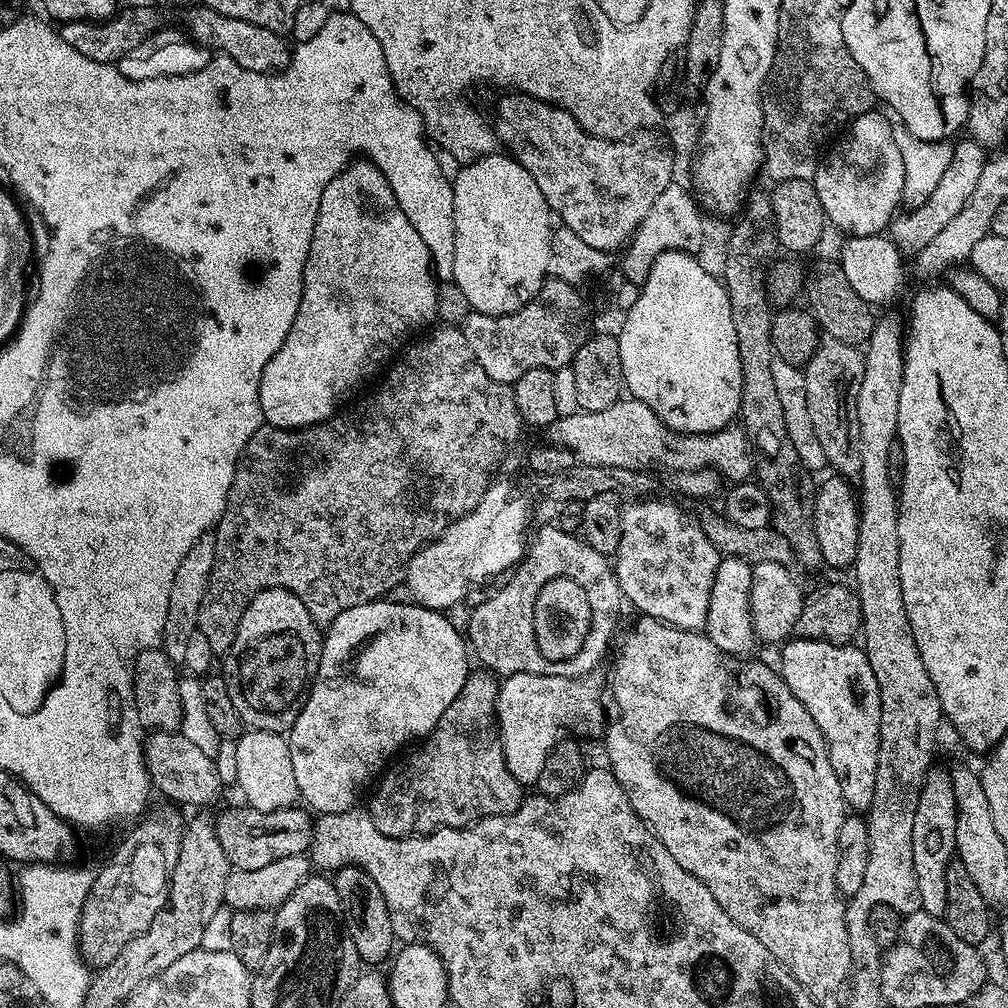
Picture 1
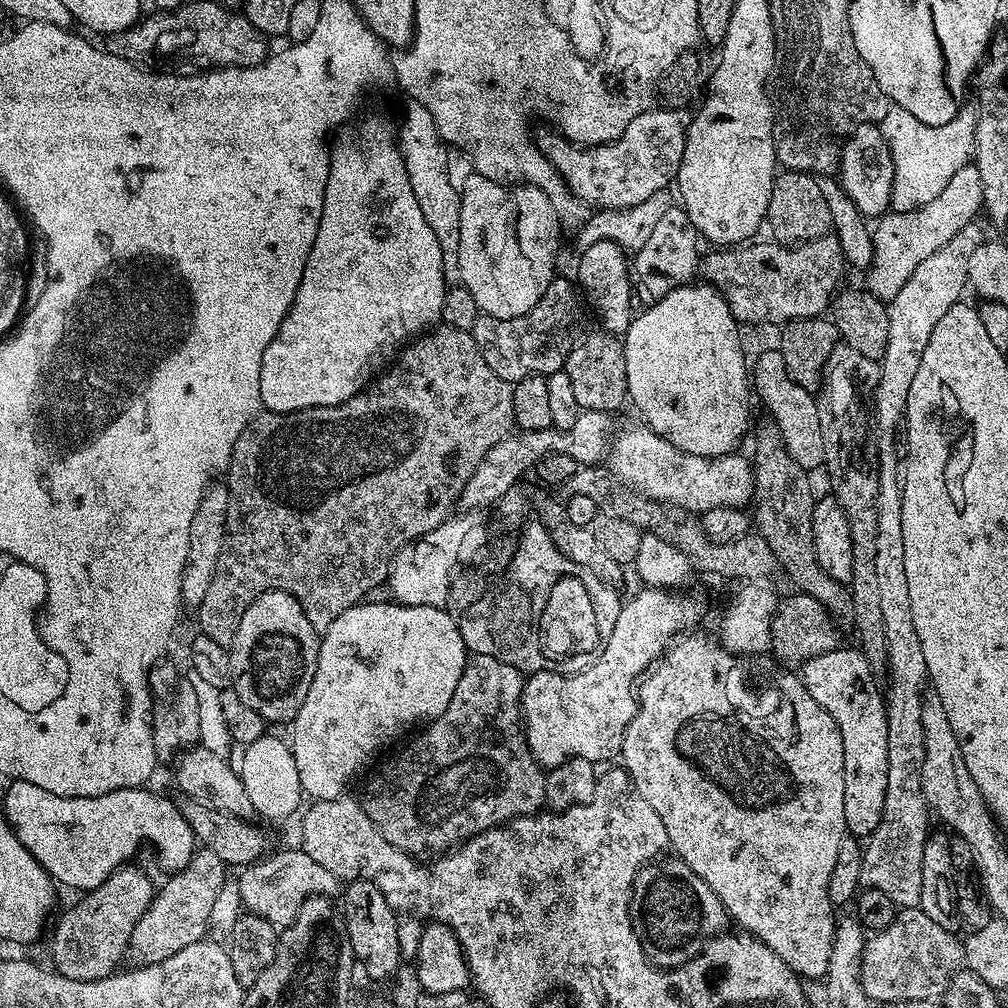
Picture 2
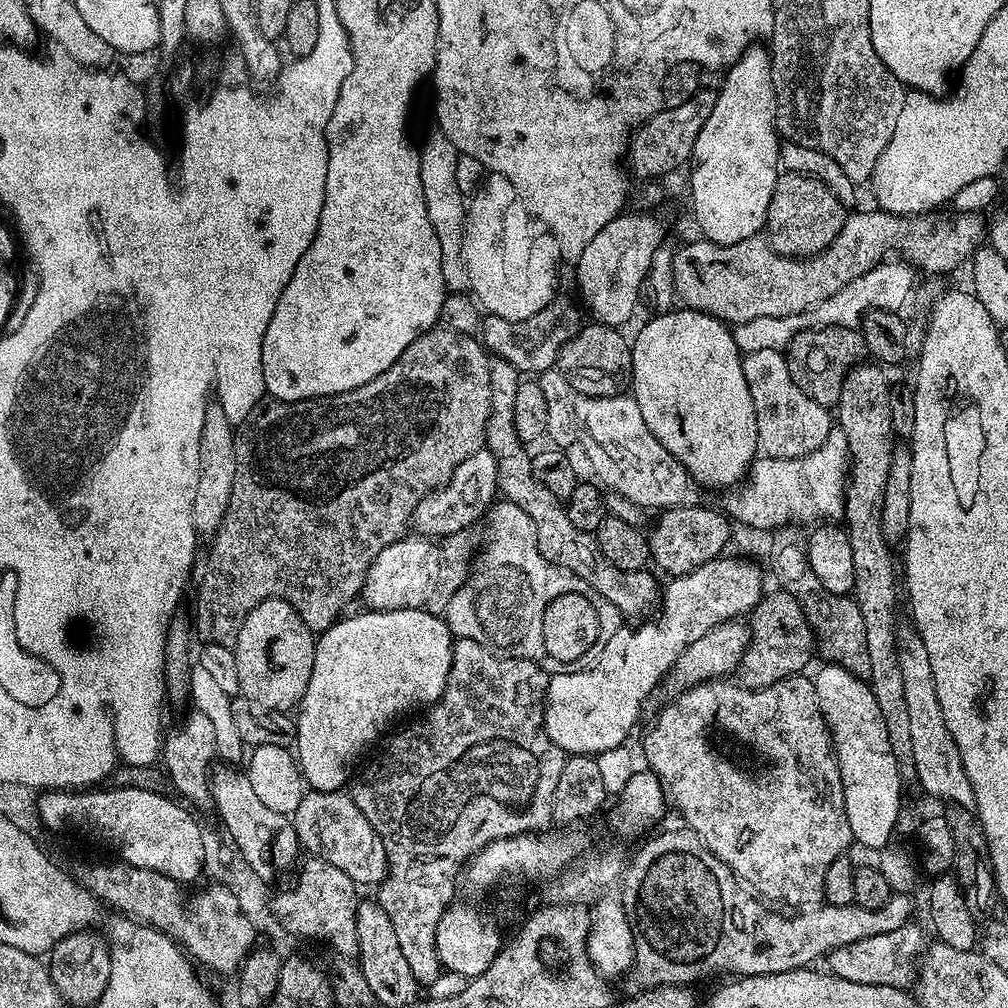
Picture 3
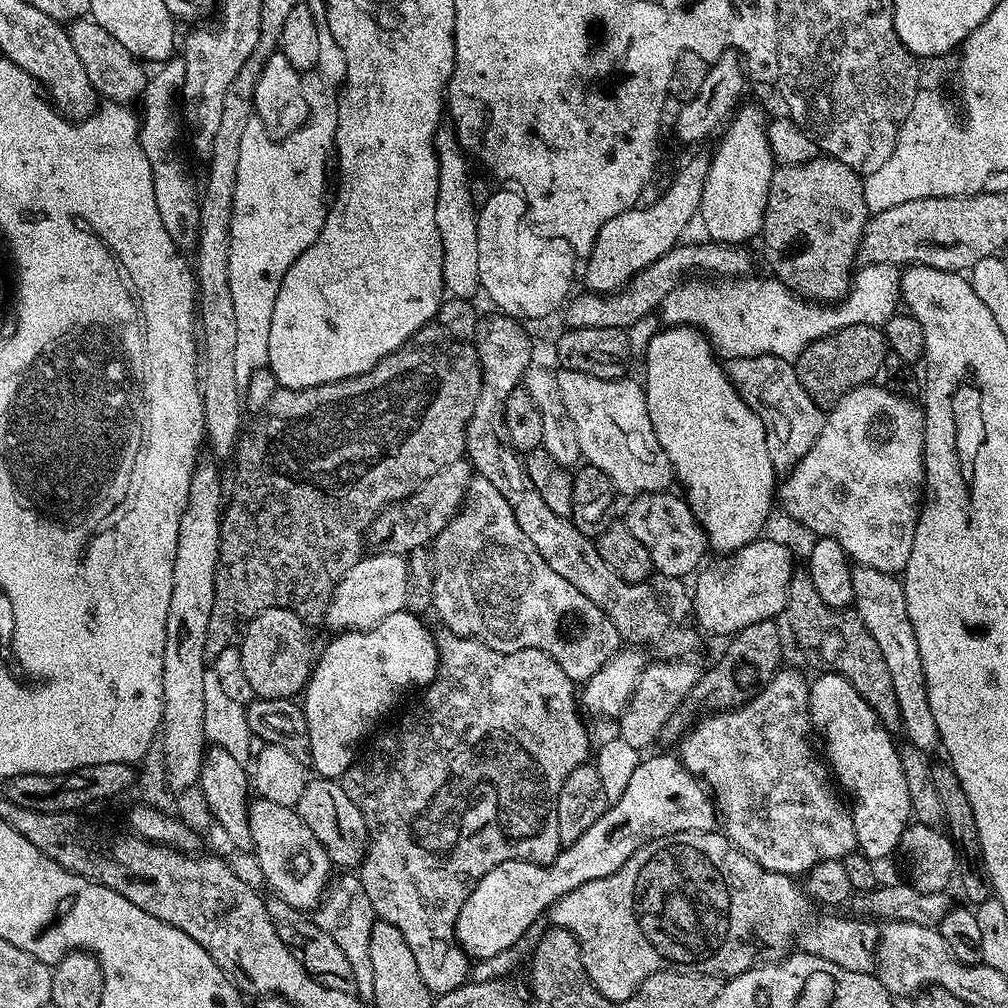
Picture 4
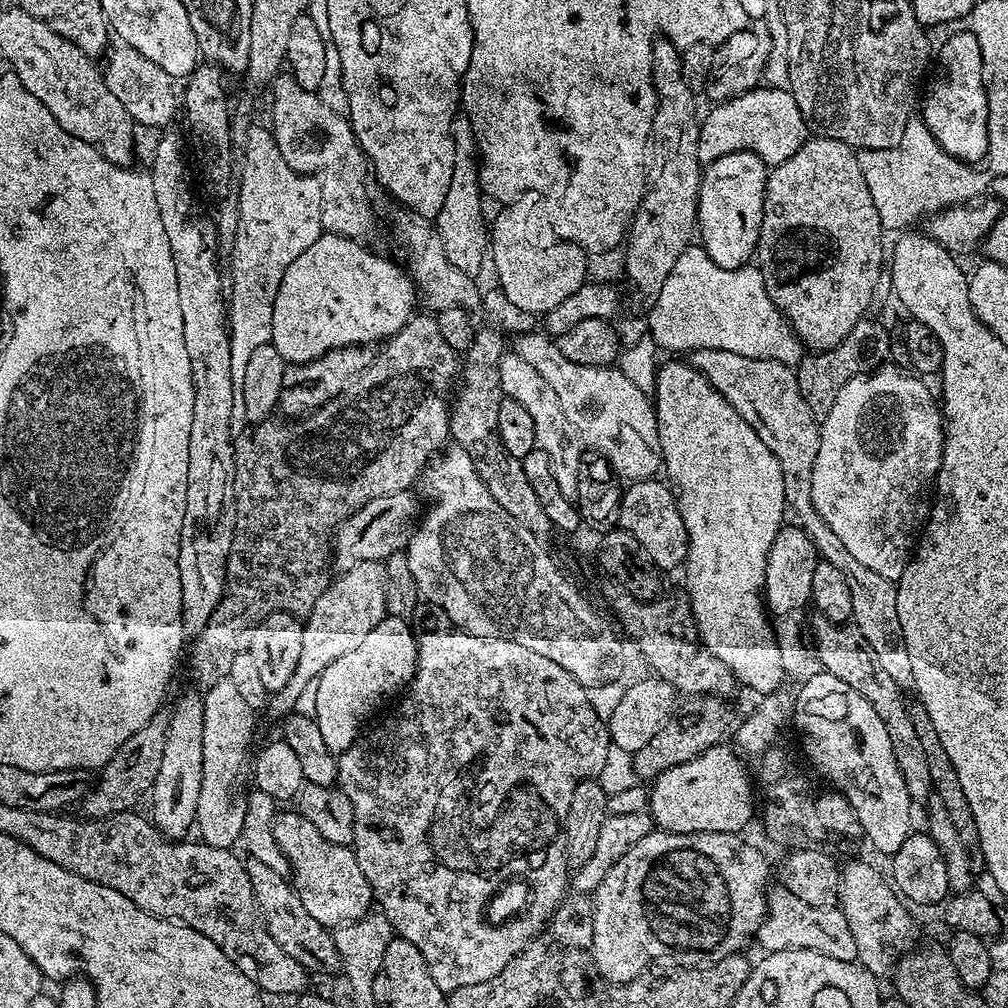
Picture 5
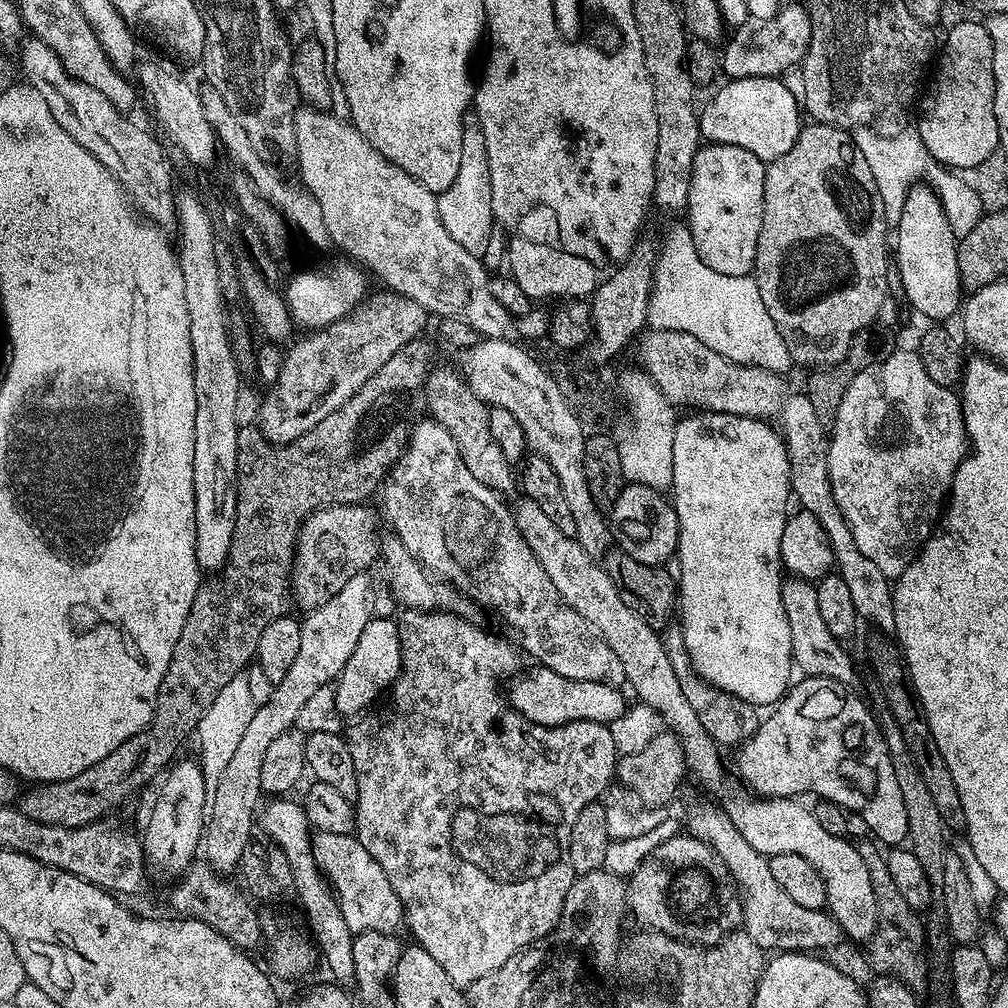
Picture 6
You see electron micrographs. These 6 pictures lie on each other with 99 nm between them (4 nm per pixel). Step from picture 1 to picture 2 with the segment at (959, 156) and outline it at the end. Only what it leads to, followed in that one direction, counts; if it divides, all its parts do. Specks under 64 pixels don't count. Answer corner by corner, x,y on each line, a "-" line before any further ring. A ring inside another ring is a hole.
969,162
946,182
942,194
934,202
926,202
913,212
887,211
875,221
872,233
872,262
866,269
867,291
880,300
889,302
895,298
902,286
911,278
914,270
923,261
946,246
954,234
958,234
967,223
981,215
984,206
982,174
978,174
975,163

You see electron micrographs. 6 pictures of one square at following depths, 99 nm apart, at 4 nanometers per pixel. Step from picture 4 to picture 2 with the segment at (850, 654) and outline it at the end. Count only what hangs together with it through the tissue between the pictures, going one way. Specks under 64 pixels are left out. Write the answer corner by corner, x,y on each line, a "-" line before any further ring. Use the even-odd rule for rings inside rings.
764,418
760,425
755,425
756,456
754,455
754,528
766,540
777,565
792,579
793,589
805,592
807,596
818,598
822,606
837,622
851,621
854,617
852,593
840,584
822,566
818,566
818,554
814,554
814,522
812,521
812,484
808,481
809,473
790,454
780,437
775,420

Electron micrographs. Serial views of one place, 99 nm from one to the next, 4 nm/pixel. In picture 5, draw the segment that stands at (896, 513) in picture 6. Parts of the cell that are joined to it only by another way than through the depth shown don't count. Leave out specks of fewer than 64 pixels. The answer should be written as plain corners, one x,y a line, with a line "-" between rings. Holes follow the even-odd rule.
888,362
875,372
850,378
846,386
838,390
830,414
822,417
818,458
814,458
812,479
814,506
826,526
838,534
842,546
846,546
862,566
893,582
899,581
906,570
920,533
928,523
929,500
944,454
945,423
941,405
933,389
931,392
919,375
908,372

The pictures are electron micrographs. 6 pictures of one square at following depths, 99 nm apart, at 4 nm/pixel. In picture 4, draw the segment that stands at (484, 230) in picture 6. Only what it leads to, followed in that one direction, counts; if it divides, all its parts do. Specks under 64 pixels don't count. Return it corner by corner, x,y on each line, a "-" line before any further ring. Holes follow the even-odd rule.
441,126
436,132
438,158
438,202
434,206
434,222
442,238
442,278
449,297
475,301
482,289
478,278
478,226
477,201
472,201
472,188
468,185
469,157
458,142
450,126

